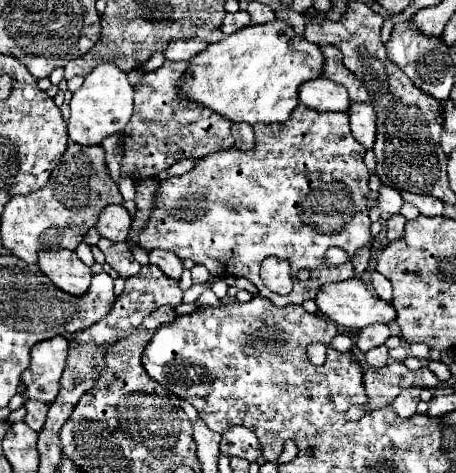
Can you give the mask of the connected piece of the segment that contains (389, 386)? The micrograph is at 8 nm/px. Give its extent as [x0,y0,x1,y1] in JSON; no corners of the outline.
[364,361,440,407]

